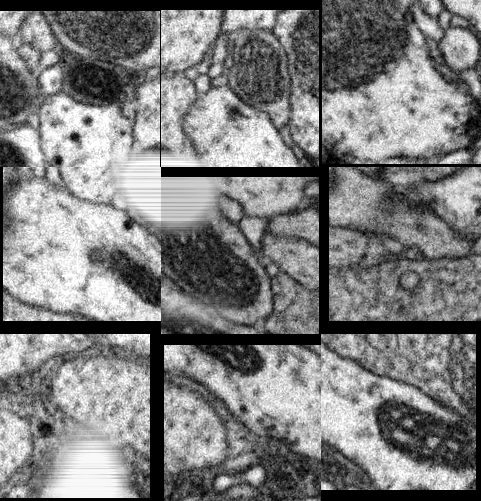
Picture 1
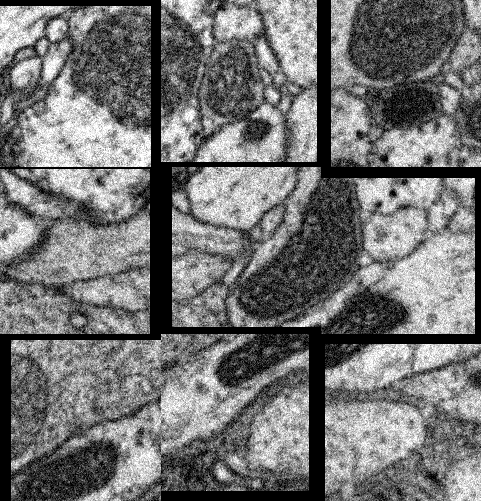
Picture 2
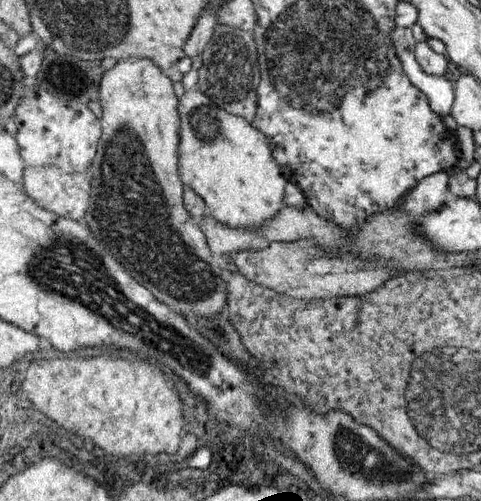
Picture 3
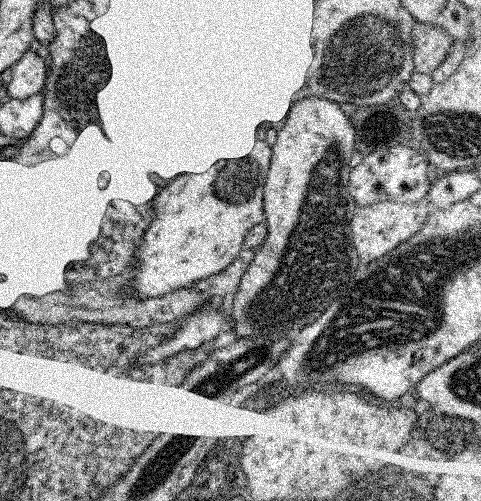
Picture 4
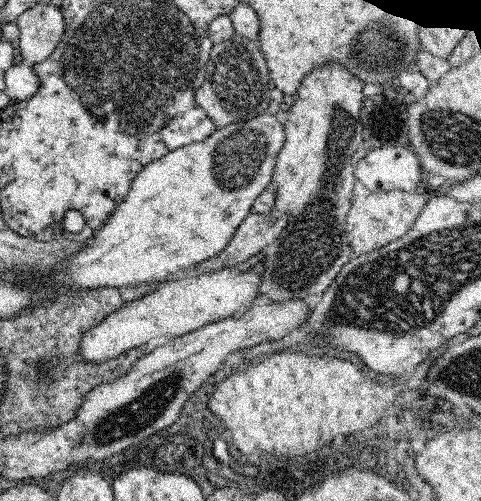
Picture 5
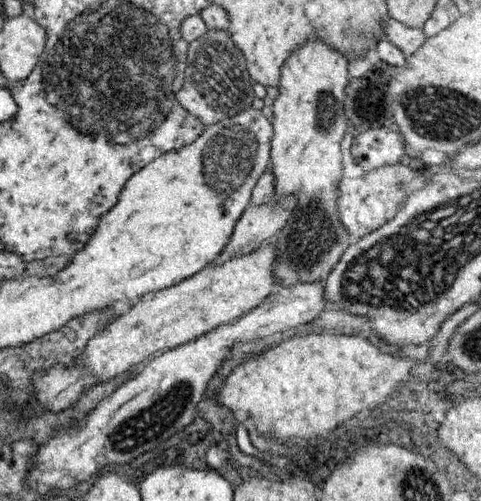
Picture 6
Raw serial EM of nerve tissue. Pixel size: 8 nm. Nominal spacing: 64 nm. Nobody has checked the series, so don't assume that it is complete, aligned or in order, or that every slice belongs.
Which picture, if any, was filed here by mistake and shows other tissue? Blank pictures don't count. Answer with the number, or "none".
none

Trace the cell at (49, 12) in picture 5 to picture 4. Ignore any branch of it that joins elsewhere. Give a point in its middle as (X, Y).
(30, 74)

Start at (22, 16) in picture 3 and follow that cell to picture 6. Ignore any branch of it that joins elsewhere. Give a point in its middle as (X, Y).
(411, 1)

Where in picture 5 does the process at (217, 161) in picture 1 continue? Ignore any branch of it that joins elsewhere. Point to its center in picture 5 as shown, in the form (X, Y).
(184, 209)

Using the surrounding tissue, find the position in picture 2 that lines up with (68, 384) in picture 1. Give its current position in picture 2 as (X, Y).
(411, 432)

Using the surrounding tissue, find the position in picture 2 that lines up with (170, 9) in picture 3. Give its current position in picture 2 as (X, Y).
(294, 25)

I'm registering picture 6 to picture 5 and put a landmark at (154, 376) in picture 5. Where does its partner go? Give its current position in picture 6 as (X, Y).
(170, 382)

